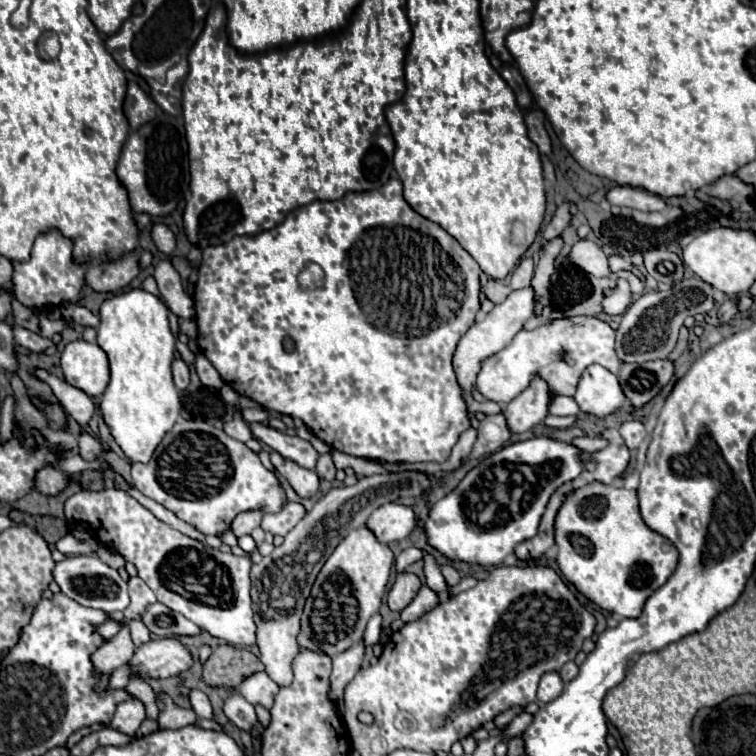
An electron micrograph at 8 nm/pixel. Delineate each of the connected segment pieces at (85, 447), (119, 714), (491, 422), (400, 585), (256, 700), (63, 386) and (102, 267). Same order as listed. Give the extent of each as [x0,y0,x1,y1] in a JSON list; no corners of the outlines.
[[78,432,102,461],[111,697,147,735],[469,413,511,459],[387,573,421,611],[237,671,279,709],[33,369,95,425],[85,253,139,293]]

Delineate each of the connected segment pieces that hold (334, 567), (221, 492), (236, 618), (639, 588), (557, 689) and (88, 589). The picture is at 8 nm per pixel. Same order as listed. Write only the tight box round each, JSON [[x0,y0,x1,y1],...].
[[299,527,393,657],[133,419,285,535],[65,489,257,645],[555,483,679,619],[537,673,563,703],[53,555,129,613]]

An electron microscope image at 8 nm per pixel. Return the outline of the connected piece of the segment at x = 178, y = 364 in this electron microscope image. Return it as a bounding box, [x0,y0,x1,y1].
[173,359,189,391]

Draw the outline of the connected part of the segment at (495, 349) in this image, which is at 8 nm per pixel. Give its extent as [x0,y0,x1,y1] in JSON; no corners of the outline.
[453,285,539,413]

